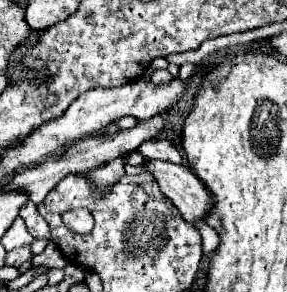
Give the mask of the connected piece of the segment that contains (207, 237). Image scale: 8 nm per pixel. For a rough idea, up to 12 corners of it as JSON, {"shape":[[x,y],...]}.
{"shape":[[197,222],[202,251],[210,255],[220,245],[216,229]]}

